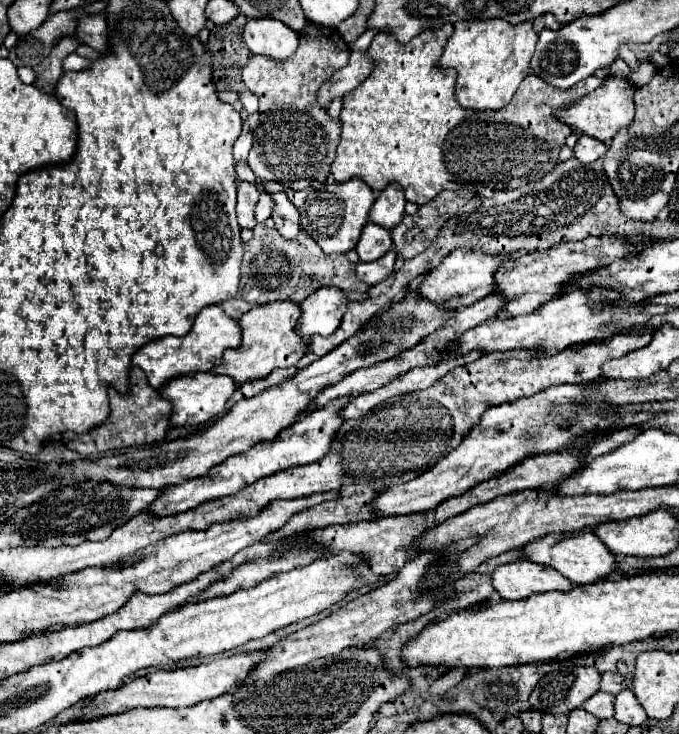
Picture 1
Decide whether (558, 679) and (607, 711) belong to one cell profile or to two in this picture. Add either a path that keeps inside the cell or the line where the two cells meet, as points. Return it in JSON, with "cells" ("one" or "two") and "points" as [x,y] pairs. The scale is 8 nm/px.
{"cells":"two","points":[[582,707],[583,702],[585,702],[587,698],[591,698],[591,696],[593,696],[595,692],[600,691]]}

